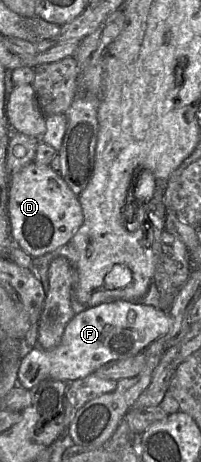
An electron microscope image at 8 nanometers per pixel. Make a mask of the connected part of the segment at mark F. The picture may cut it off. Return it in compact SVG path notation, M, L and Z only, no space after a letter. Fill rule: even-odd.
M115 300L112 302L105 302L105 303L95 305L93 307L89 307L75 314L74 317L68 322L68 324L66 325L65 331L63 333L61 342L57 347L55 347L52 350L41 350L38 347L27 349L28 353L23 356L20 366L19 366L19 370L18 370L18 374L17 374L18 385L20 385L21 387L27 390L30 390L34 386L38 385L41 381L46 380L46 379L60 380L63 382L70 383L77 379L84 378L94 373L98 368L100 368L102 365L108 362L111 362L113 360L129 358L129 357L137 355L138 353L143 352L143 350L147 346L151 345L156 339L168 333L171 326L172 326L172 319L171 319L169 312L163 311L160 308L156 308L152 305L141 303L139 301Z

